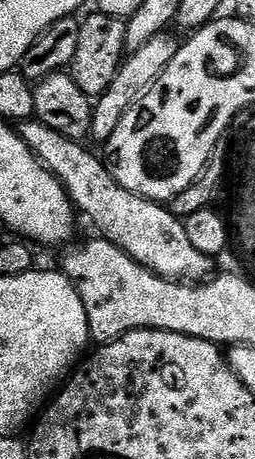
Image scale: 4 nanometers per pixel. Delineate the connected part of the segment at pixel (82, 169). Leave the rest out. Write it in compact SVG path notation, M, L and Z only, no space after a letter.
M34 120L22 123L17 133L36 158L67 189L76 211L80 215L87 214L88 220L99 229L96 231L137 260L137 264L163 278L182 280L187 284L198 283L212 273L212 259L189 244L189 236L183 227L184 219L171 213L164 203L150 202L140 194L121 188L107 171L106 161L102 157L94 158L83 147L82 141L61 136L61 132L53 132L53 128L45 128L45 124Z

